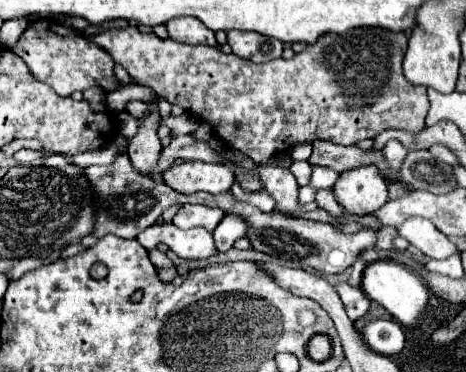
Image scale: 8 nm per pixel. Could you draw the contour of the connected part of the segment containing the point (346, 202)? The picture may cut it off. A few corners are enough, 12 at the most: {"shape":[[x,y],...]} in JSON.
{"shape":[[373,164],[343,172],[333,194],[345,212],[367,216],[387,202]]}

